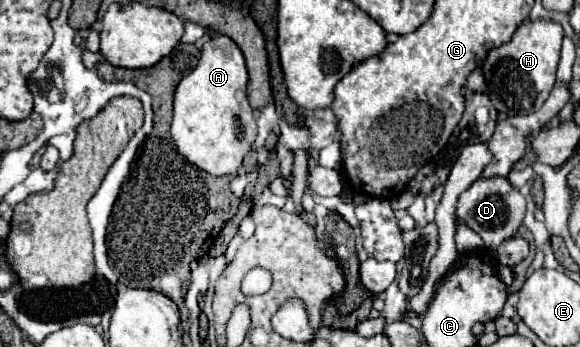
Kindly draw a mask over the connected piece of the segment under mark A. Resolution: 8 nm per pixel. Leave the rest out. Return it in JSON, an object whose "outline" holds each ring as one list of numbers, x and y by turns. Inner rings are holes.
{"outline":[[213,35,201,49,197,67,175,87,171,135,179,153,211,175,235,175,255,143,257,125,247,101,247,67,241,49,227,35]]}

